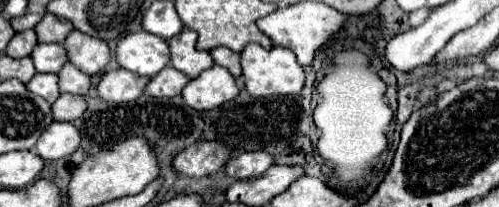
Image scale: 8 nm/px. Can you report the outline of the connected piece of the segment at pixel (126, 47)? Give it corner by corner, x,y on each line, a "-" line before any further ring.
141,29
119,39
115,55
119,67
153,77
169,63
169,45
165,39

